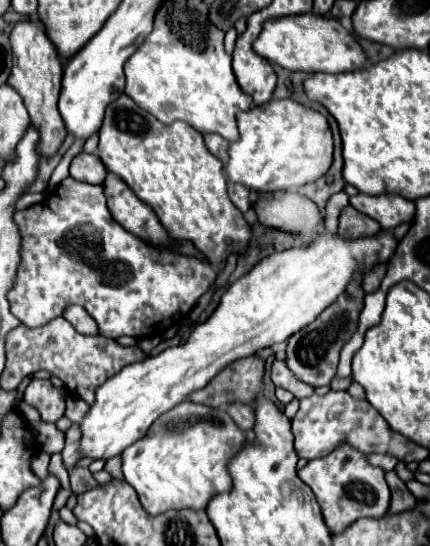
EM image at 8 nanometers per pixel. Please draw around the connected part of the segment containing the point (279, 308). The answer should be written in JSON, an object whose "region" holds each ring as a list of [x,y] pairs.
{"region":[[[324,232],[308,248],[290,248],[260,260],[222,294],[216,312],[198,324],[184,344],[168,348],[154,358],[124,366],[96,390],[96,402],[80,422],[80,448],[84,456],[108,460],[122,454],[124,448],[148,432],[158,416],[184,402],[198,388],[204,388],[212,376],[228,364],[284,342],[316,320],[316,316],[344,292],[358,268],[366,272],[376,262],[388,262],[396,244],[390,232],[358,240],[342,240],[336,234]]]}

